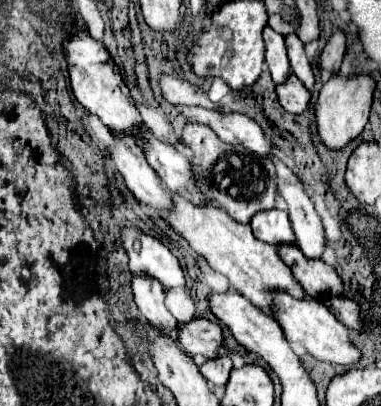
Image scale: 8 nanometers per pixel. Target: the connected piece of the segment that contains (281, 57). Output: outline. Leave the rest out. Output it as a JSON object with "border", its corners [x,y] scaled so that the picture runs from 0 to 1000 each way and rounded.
{"border":[[[701,64],[690,74],[690,99],[696,99],[696,158],[711,177],[717,202],[738,207],[764,182],[743,89],[732,89],[711,64]]]}

